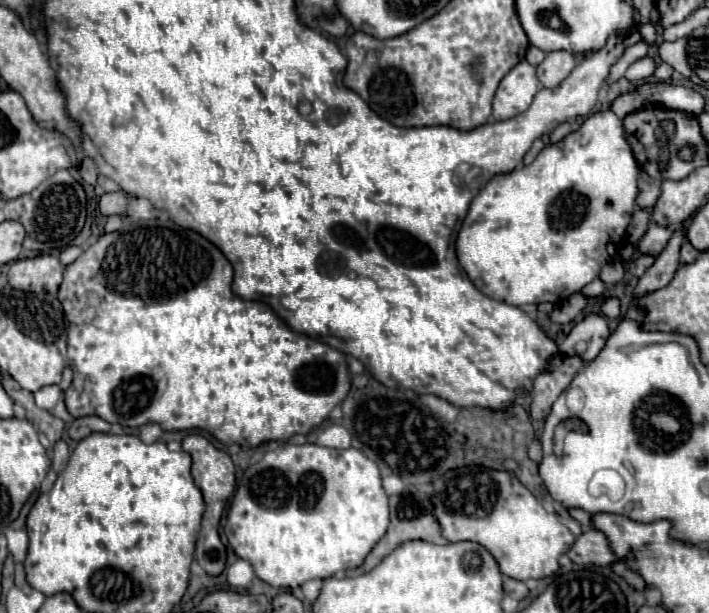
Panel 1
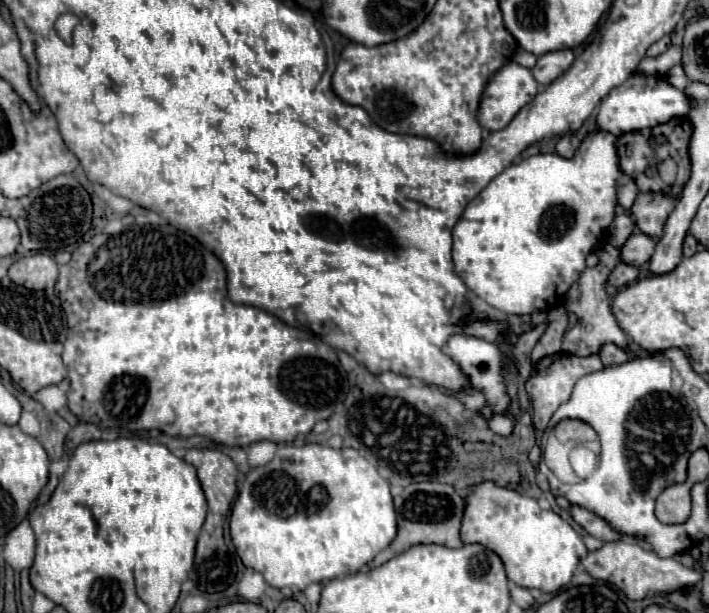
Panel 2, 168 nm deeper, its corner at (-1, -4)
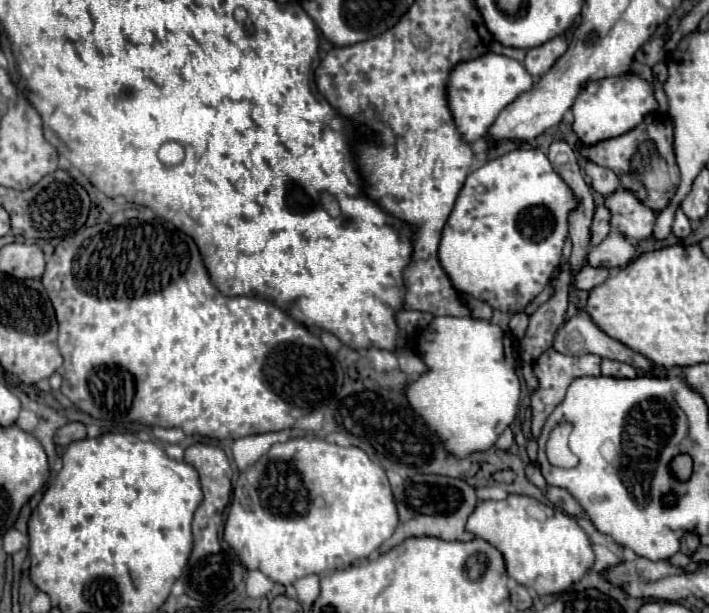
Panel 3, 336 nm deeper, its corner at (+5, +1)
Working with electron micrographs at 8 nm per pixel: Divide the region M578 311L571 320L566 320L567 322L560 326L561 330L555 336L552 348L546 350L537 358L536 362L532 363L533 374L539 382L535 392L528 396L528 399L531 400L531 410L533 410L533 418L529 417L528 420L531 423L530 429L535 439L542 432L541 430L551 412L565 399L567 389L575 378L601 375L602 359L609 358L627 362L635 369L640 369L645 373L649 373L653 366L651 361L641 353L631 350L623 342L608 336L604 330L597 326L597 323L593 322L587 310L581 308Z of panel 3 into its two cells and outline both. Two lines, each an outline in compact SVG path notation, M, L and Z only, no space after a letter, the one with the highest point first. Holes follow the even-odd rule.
M581 308L578 311L571 320L566 320L560 326L561 330L557 332L552 344L554 350L565 355L595 354L601 359L617 359L649 373L653 366L651 361L625 346L623 342L608 336L593 322L587 310Z
M551 348L546 350L544 354L541 354L536 362L532 363L533 374L537 378L537 382L539 382L535 392L528 396L528 399L531 400L531 410L533 410L533 418L528 418L531 423L530 429L533 438L537 439L539 437L547 418L558 404L563 402L567 389L573 383L573 380L580 378L580 376L601 375L601 362L602 359L595 354L565 355Z

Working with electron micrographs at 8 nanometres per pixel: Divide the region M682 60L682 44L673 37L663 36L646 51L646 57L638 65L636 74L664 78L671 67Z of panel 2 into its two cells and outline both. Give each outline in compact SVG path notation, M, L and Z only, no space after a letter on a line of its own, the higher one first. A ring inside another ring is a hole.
M663 36L663 38L659 39L656 43L653 43L649 49L646 51L646 56L649 57L657 57L658 55L661 55L662 53L665 53L665 51L669 50L669 46L671 46L674 42L673 37L670 36Z
M673 42L669 46L669 50L665 51L657 57L646 56L638 65L636 74L653 75L653 77L664 78L667 71L671 67L680 64L682 60L682 44L680 42Z

